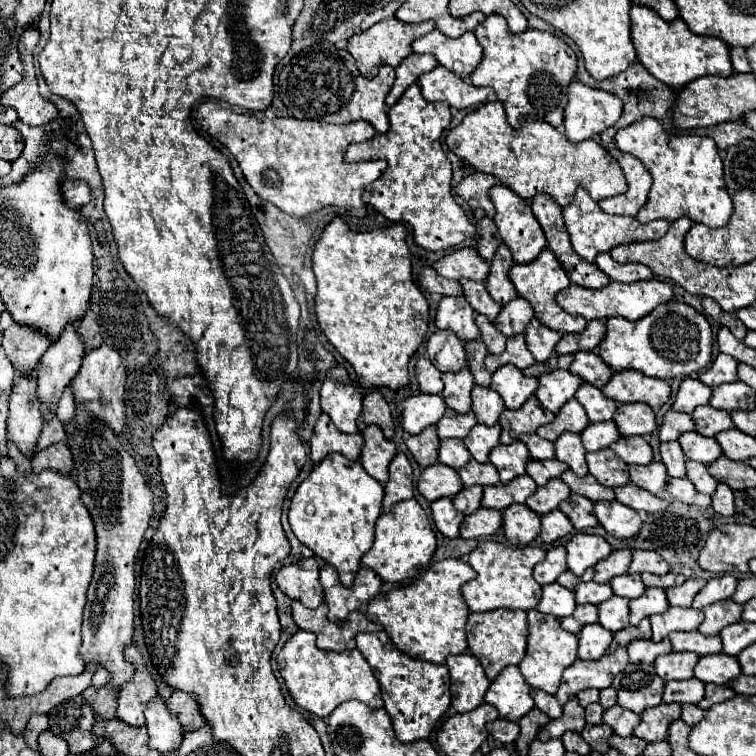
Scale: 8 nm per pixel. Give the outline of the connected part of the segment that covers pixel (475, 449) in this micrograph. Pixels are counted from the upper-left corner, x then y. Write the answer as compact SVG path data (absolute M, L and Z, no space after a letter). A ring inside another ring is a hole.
M476 424L470 430L470 436L464 438L464 444L466 444L466 448L474 460L488 462L488 454L494 446L498 446L498 438L500 438L500 426L498 424L496 426Z

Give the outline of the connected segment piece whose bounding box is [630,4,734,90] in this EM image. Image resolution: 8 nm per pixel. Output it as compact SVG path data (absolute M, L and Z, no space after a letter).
M632 4L630 16L632 16L630 32L632 32L636 58L654 78L664 82L672 90L680 90L688 82L702 78L702 76L710 76L710 74L732 76L734 74L732 64L730 64L730 50L726 42L712 38L712 36L696 36L694 32L686 28L682 18L666 22L654 10L640 6L640 4Z

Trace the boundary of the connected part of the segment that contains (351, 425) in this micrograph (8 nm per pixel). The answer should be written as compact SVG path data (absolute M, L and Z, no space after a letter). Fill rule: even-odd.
M334 366L326 372L320 388L320 406L340 432L358 432L356 418L362 414L362 394L352 384L346 368Z

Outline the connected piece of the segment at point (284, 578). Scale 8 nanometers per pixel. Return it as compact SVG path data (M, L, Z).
M314 558L282 566L276 574L276 584L292 600L300 600L308 608L318 608L324 600L324 592L318 578L318 562Z

